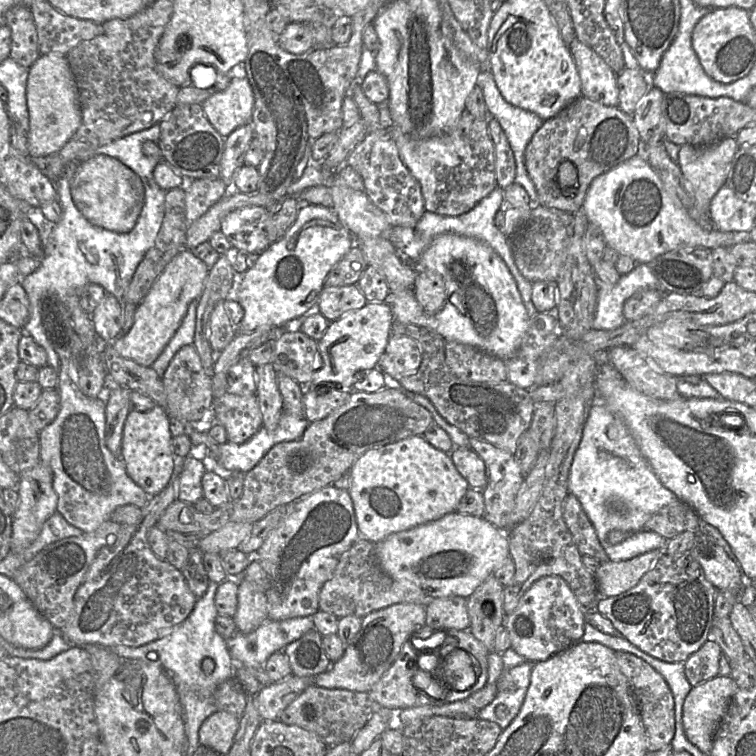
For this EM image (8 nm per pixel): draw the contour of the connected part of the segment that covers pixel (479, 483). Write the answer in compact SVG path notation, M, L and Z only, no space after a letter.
M454 447L451 459L459 473L473 489L483 490L487 485L486 467L483 459L470 447Z

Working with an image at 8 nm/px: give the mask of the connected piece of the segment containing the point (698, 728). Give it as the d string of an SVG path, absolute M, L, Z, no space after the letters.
M716 676L691 688L683 704L682 723L687 739L701 752L710 754L713 738L728 704L738 689L730 676Z

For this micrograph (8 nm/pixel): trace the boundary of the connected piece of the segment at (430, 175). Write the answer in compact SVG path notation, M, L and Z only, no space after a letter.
M386 104L377 105L380 126L388 131L402 162L419 182L426 211L445 216L461 215L496 188L495 151L488 131L488 119L475 117L464 110L450 132L413 139L393 122Z

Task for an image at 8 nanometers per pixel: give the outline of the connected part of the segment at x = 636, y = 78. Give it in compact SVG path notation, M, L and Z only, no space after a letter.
M624 68L617 76L619 89L618 108L633 115L640 100L648 91L650 85L649 76L640 68Z

